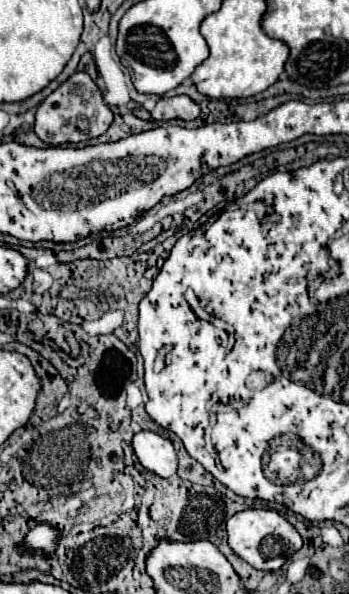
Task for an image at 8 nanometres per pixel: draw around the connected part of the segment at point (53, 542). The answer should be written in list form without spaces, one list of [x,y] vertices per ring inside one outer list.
[[[40,522],[26,534],[26,538],[20,544],[20,552],[28,556],[52,558],[52,554],[56,554],[58,542],[60,542],[60,530],[52,524]]]

